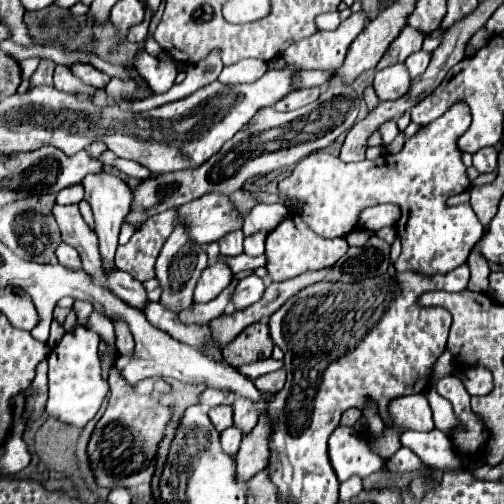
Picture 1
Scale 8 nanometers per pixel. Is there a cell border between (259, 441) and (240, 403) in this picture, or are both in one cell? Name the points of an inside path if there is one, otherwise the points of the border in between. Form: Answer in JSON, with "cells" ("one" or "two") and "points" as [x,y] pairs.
{"cells":"two","points":[[244,435],[250,434],[251,430],[253,430],[253,428],[257,425],[258,417],[260,416],[261,412]]}

